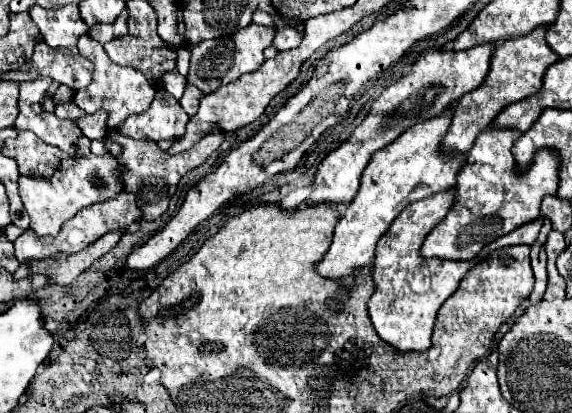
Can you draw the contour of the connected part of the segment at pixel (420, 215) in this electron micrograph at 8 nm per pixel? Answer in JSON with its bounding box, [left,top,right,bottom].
[368,188,544,352]

